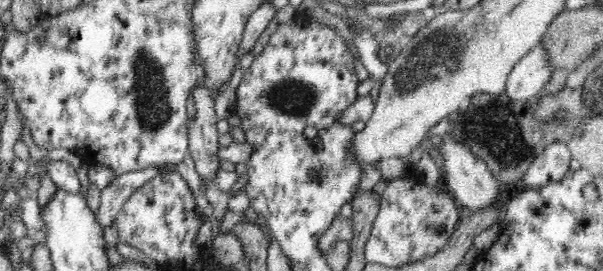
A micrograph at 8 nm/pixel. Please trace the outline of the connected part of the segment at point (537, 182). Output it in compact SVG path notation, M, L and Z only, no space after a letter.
M557 141L546 145L529 164L519 181L519 188L540 188L561 180L569 170L570 161L571 154L565 142Z

